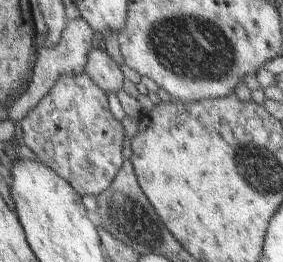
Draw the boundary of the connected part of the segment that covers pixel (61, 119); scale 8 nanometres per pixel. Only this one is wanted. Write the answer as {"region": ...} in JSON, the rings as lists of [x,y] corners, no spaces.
{"region":[[[88,73],[79,76],[60,75],[54,87],[40,100],[39,106],[33,108],[21,123],[26,146],[83,196],[92,194],[98,198],[112,187],[115,178],[125,165],[123,148],[125,148],[127,130],[121,121],[113,116],[107,92],[97,86]]]}

